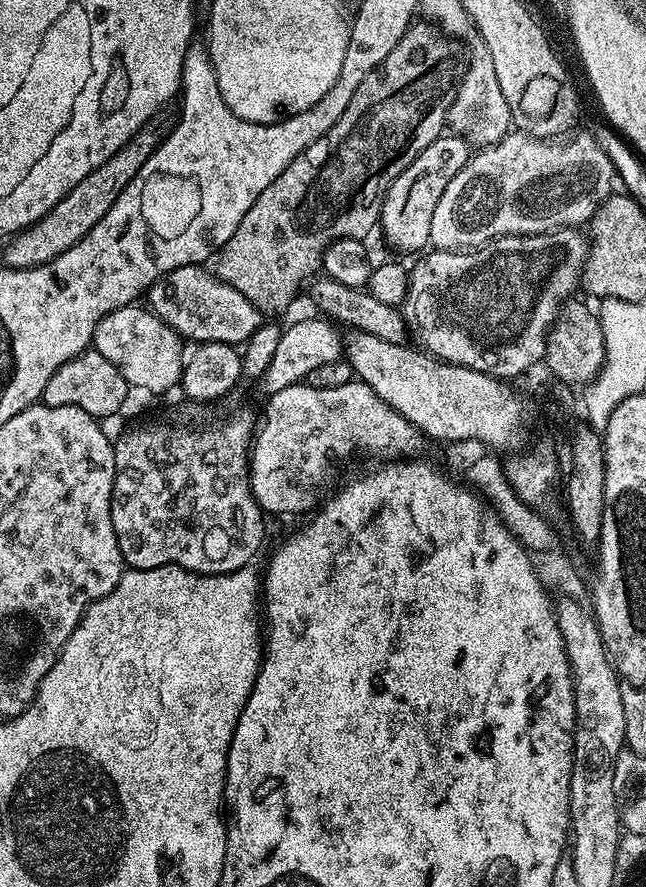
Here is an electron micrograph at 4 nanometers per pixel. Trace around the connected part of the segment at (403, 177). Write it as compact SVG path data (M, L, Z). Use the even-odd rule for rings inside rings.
M441 134L390 186L390 190L384 196L384 205L380 211L379 231L384 231L384 236L400 252L416 252L429 247L430 221L434 218L434 210L438 207L438 198L450 186L450 178L466 166L470 155L470 145L463 136L455 134Z

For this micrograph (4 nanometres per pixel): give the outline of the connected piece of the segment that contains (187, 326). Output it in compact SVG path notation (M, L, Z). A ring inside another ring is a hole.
M182 266L152 283L146 293L147 307L162 322L171 326L185 341L207 342L217 340L223 344L243 346L258 331L262 313L234 286L220 280L219 275L203 272L203 267Z

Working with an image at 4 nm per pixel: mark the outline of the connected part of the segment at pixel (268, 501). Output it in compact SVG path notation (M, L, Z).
M359 378L351 379L345 384L332 384L329 388L319 388L318 385L312 384L313 382L291 384L286 386L286 390L278 390L267 397L268 405L264 408L264 421L261 424L259 421L248 462L248 484L252 488L258 506L264 513L272 515L273 512L276 516L292 516L295 512L311 513L317 507L318 501L321 499L320 491L323 490L324 483L328 480L328 471L332 468L331 456L352 456L356 451L360 451L369 452L372 456L380 456L376 458L416 458L423 453L420 451L423 450L424 444L426 445L424 433L418 431L409 420L402 418L402 414L398 414L386 402L382 402L382 398L378 398L378 394L374 394L374 390L370 390L370 386L366 386Z

